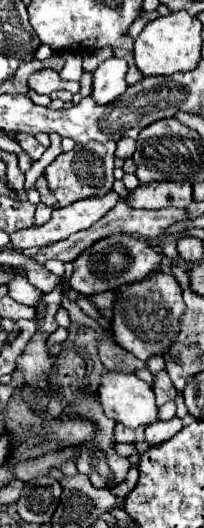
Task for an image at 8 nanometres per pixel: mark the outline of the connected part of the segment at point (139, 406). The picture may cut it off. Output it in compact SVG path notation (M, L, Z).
M104 370L98 388L98 400L104 414L114 422L124 424L126 428L158 422L154 392L136 374Z

